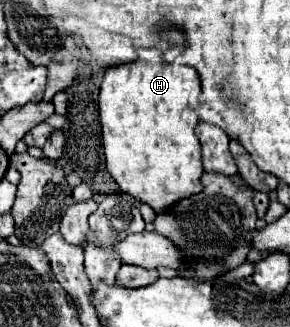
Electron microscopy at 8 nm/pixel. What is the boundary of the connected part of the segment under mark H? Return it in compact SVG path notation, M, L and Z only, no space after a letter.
M152 50L150 60L108 68L100 86L100 124L108 172L122 192L148 204L154 212L164 212L164 208L170 208L176 200L202 192L200 178L204 174L202 148L194 134L200 104L198 74L190 66L162 60L162 54L164 52Z

